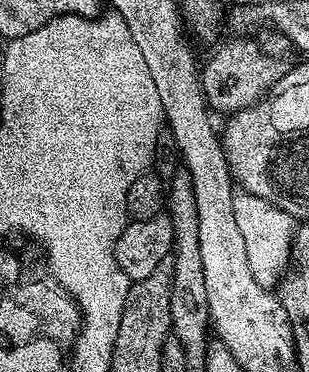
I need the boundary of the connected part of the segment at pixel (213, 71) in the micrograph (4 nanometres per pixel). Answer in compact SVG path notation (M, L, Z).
M242 37L239 41L230 41L220 46L206 65L204 63L201 66L202 92L206 94L211 110L219 109L223 115L239 113L241 109L247 109L267 96L271 87L277 86L291 72L289 69L288 62L278 57L269 57L256 42Z

